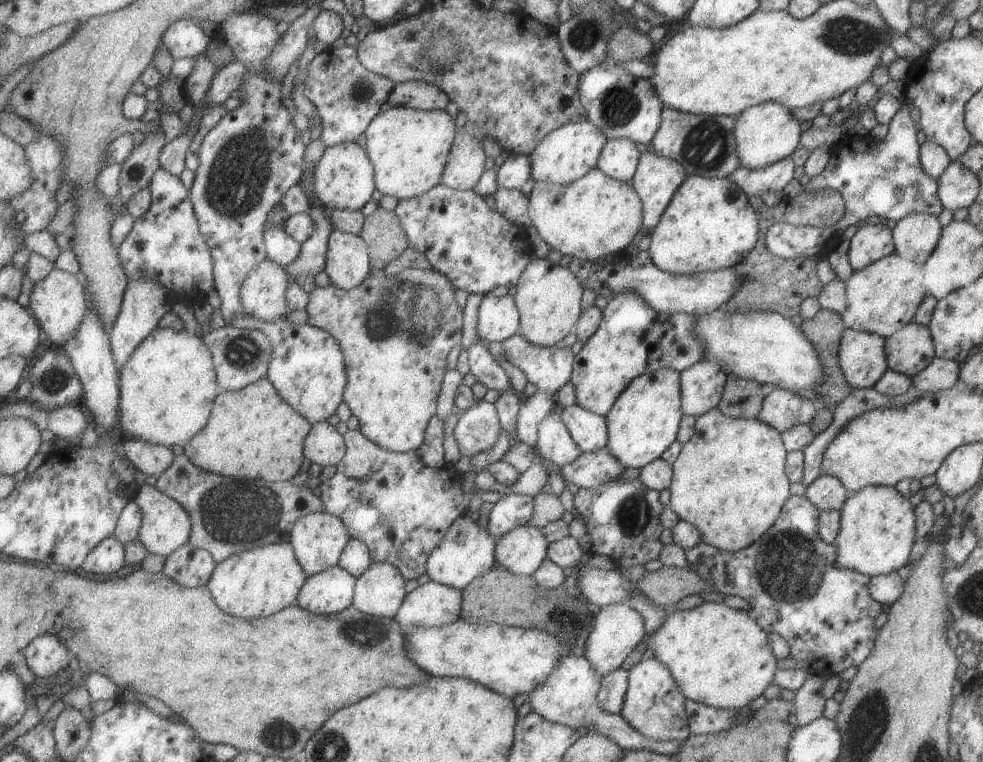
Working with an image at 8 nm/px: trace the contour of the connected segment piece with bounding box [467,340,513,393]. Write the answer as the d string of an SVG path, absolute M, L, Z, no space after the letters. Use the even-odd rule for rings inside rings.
M483 340L467 350L470 352L471 372L487 389L495 389L500 393L513 387L509 373L483 344Z

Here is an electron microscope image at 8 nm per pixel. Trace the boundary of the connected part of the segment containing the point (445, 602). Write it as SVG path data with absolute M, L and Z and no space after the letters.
M433 580L411 591L400 611L397 622L403 627L442 627L462 618L464 592Z

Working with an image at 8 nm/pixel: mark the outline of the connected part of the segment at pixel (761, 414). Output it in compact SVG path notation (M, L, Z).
M776 388L762 398L755 419L782 433L793 425L809 425L817 407L809 399Z

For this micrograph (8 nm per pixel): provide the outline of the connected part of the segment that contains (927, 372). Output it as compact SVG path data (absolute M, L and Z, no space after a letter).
M934 357L924 369L910 377L911 386L922 393L951 387L955 385L957 378L958 364L941 357Z

